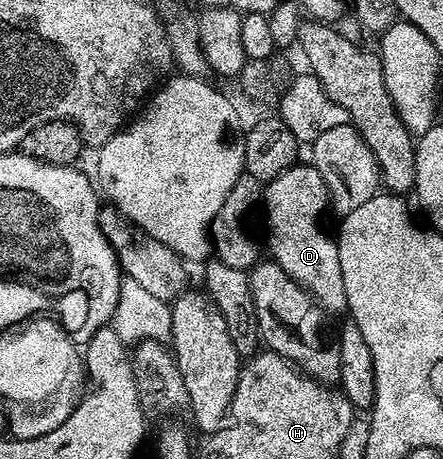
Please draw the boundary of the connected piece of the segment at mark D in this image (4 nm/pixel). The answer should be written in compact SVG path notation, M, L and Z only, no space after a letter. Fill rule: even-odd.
M302 161L293 167L284 169L280 172L275 179L271 179L269 183L265 184L264 187L264 208L266 207L266 219L270 222L270 247L274 250L274 255L272 255L273 262L280 265L280 269L284 269L284 273L288 273L288 277L292 277L301 285L305 287L306 292L309 293L311 297L314 298L315 304L318 307L322 306L324 310L331 311L332 314L338 315L343 314L346 311L346 306L348 305L348 293L344 293L344 273L340 273L340 253L338 252L338 244L336 242L335 236L330 235L326 232L326 227L322 224L322 218L325 217L326 211L328 215L328 192L326 186L324 185L324 177L320 177L318 170L313 167L309 162Z

